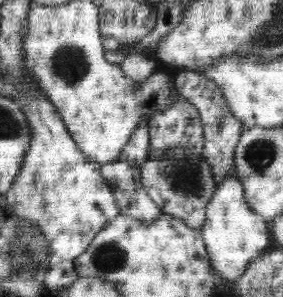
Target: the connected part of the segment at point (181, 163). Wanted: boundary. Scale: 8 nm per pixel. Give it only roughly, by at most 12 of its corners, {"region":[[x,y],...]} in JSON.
{"region":[[202,144],[153,152],[141,182],[163,213],[201,229],[216,191]]}

